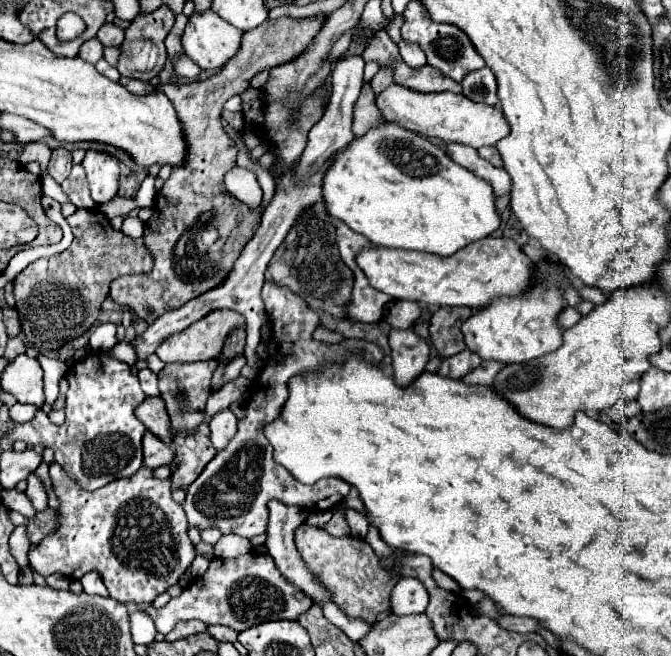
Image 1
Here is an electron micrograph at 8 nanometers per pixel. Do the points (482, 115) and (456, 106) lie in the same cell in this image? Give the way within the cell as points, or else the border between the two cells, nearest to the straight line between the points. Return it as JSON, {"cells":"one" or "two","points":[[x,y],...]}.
{"cells":"one","points":[[468,112]]}

